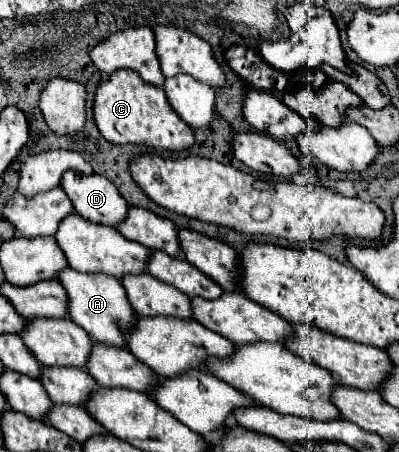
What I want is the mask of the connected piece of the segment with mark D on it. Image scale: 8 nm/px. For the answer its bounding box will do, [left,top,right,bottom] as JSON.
[61,170,127,228]

